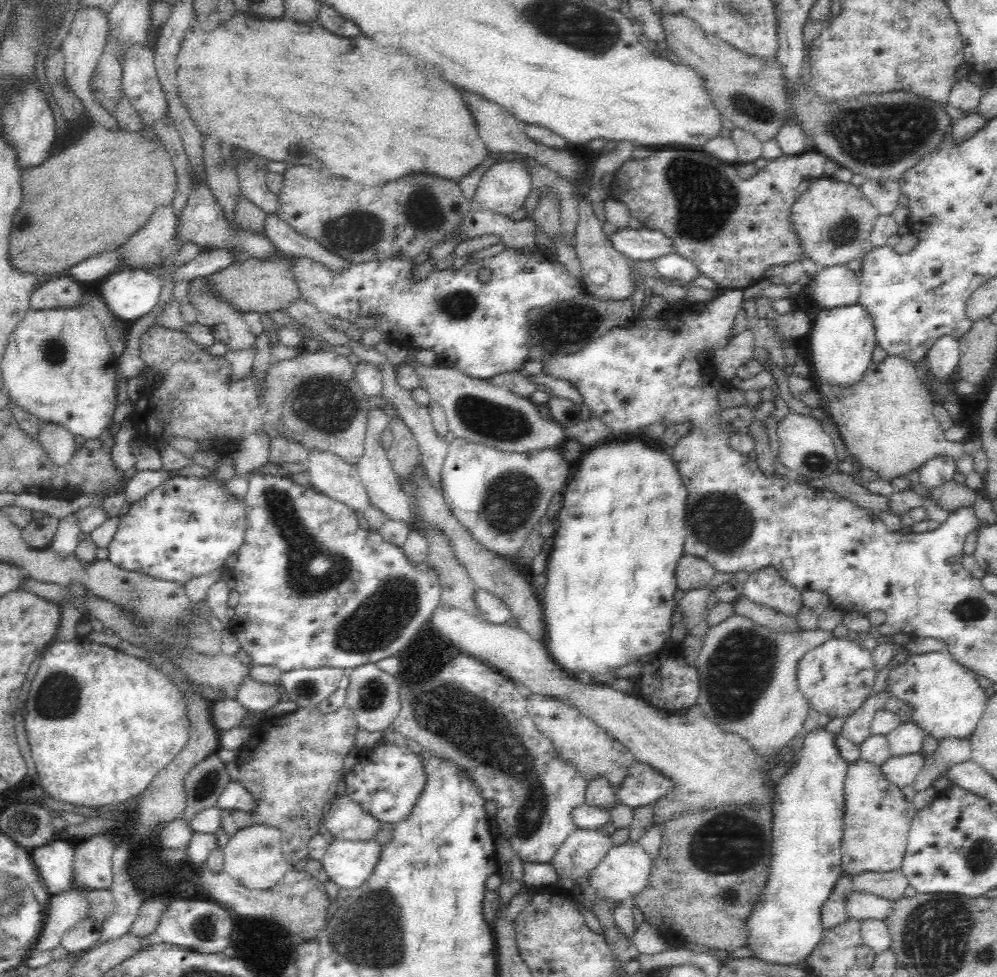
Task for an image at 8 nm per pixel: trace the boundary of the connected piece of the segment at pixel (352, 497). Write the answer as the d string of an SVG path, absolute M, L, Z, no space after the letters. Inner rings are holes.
M314 449L308 451L306 466L311 475L310 486L353 512L364 513L373 507L356 465L347 464L344 459L330 452Z

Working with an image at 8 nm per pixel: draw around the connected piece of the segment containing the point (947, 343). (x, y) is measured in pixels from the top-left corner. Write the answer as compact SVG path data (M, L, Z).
M951 334L938 338L927 352L929 370L933 376L945 380L959 364L959 339Z

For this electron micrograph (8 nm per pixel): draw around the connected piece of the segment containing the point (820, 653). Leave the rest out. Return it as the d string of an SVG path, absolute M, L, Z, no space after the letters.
M833 636L815 649L808 651L798 663L797 681L800 691L804 693L809 707L830 720L841 717L845 720L852 716L871 696L878 670L872 660L871 651L864 647L861 639L847 640Z

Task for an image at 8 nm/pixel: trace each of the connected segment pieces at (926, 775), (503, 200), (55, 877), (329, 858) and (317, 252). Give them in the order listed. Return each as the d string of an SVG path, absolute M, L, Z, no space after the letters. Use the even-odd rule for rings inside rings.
M944 736L938 740L938 748L927 756L927 762L921 771L915 776L913 787L915 792L926 790L932 780L942 777L942 772L948 766L959 762L966 762L971 758L972 746L970 736L966 738L954 738Z
M500 160L481 176L472 202L476 207L508 217L522 209L532 189L530 171L523 160Z
M58 839L50 841L44 846L33 848L31 851L32 862L36 865L36 870L47 886L51 895L62 893L73 884L73 858L75 854L75 845L67 839Z
M334 839L328 845L326 854L321 858L327 880L330 880L338 886L347 890L357 889L369 879L374 872L376 863L379 861L381 853L380 844L374 840L350 841Z
M267 214L265 218L265 235L270 243L283 254L298 259L300 257L312 259L313 262L324 266L331 272L346 272L350 268L350 264L342 257L325 249L316 240L306 239L296 233L292 227L274 214Z

